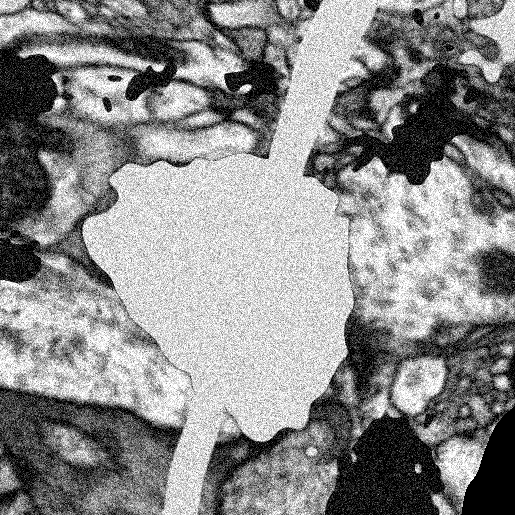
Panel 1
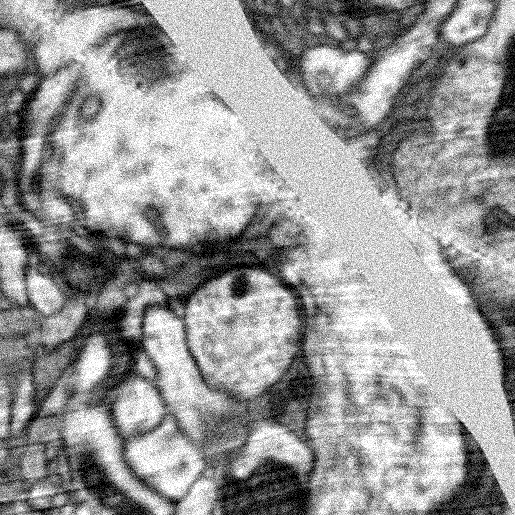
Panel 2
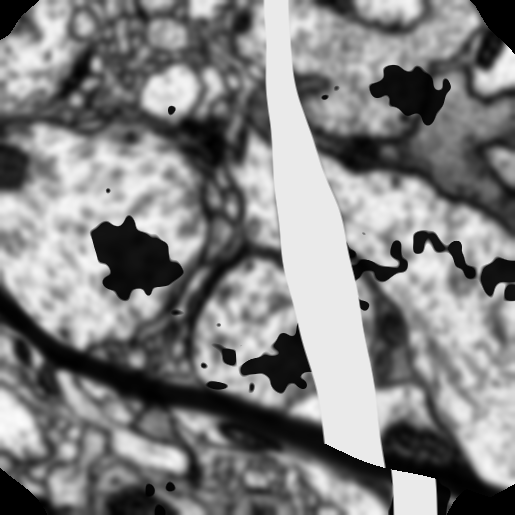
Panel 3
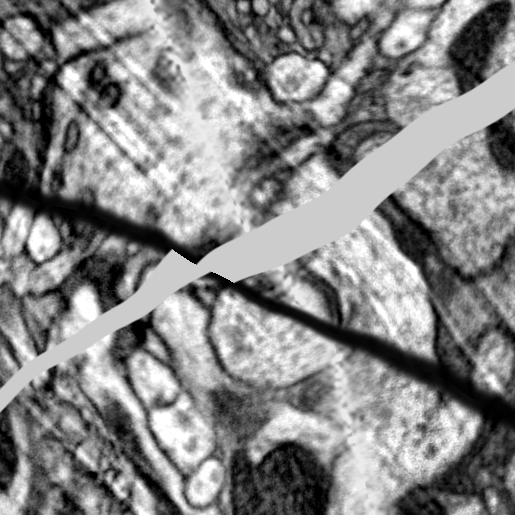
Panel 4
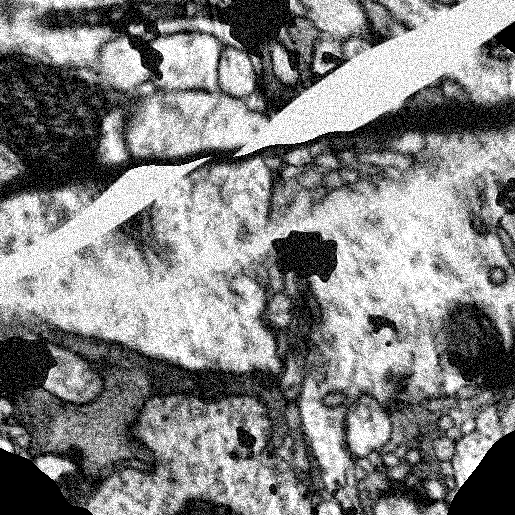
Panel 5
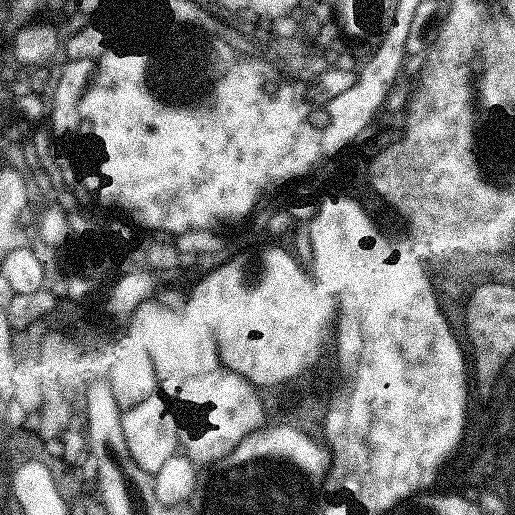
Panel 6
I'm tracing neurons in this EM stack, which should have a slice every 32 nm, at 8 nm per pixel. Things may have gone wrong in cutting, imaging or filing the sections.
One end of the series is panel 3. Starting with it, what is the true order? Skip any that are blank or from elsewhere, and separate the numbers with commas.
3, 1, 4, 2, 5, 6

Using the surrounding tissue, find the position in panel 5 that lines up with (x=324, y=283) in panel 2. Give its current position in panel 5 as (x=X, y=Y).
(x=217, y=312)

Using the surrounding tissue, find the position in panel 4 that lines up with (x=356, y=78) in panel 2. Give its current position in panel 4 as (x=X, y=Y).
(x=316, y=84)

